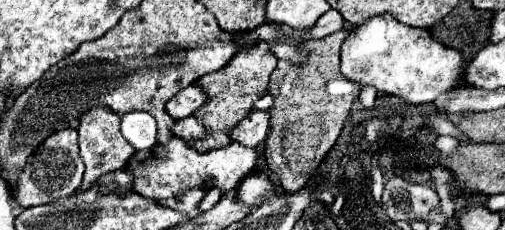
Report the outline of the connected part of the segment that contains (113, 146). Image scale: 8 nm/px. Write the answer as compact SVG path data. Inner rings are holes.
M92 108L88 110L82 118L80 118L80 126L78 126L78 142L80 142L80 156L86 164L86 172L84 172L84 180L82 180L82 190L88 190L102 174L120 170L126 166L126 162L132 158L132 154L136 152L122 136L120 132L120 120L122 116L118 112L112 112L110 108Z

